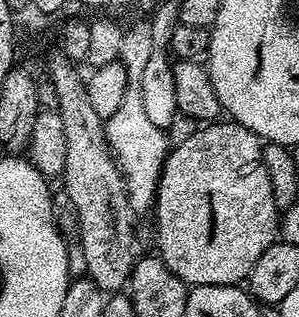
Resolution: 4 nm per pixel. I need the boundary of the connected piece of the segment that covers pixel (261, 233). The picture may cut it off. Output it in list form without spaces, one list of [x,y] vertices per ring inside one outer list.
[[[223,122],[200,126],[185,141],[174,144],[162,165],[156,189],[153,218],[157,254],[176,277],[191,287],[242,284],[257,265],[257,257],[277,241],[281,231],[281,209],[273,201],[273,185],[263,160],[264,144],[239,123]]]

